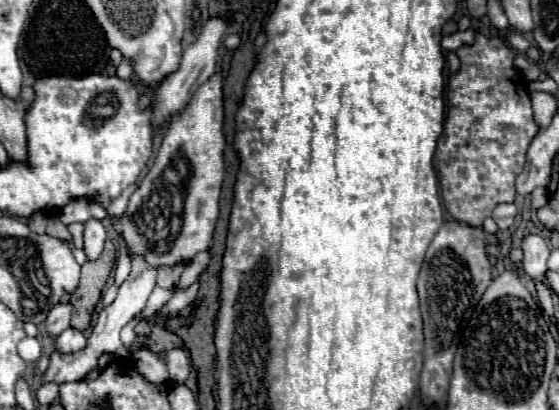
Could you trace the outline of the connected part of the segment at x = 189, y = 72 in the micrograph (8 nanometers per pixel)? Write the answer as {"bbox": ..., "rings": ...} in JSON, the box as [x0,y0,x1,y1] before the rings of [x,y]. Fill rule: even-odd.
{"bbox":[153,19,227,127],"rings":[[[207,19],[199,31],[199,37],[193,45],[189,45],[183,51],[181,65],[175,73],[167,75],[157,91],[157,105],[153,107],[153,127],[157,127],[165,117],[171,117],[173,113],[183,111],[191,95],[215,73],[215,63],[219,59],[219,47],[221,47],[221,35],[227,29],[227,23],[223,19]]]}

